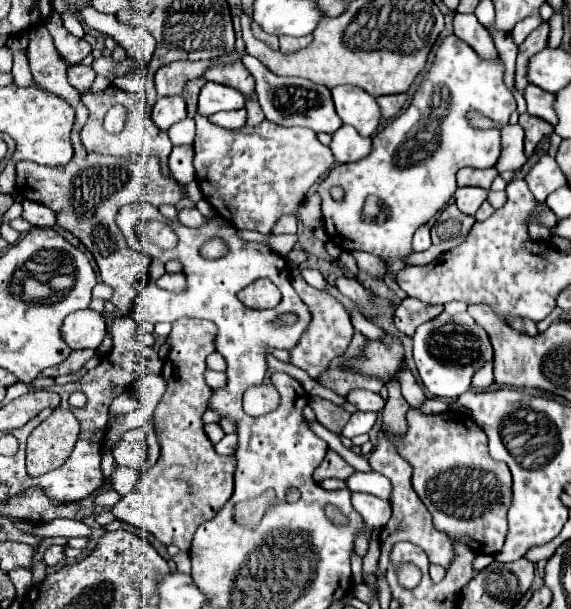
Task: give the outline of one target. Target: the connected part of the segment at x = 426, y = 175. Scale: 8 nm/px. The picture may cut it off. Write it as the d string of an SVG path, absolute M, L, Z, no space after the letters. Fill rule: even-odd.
M455 35L445 37L435 55L435 63L417 89L411 105L403 115L399 115L373 137L373 153L355 163L335 165L327 179L319 185L319 195L323 199L323 221L331 241L335 241L337 247L341 245L345 251L365 251L381 257L389 265L389 275L397 279L397 273L407 267L405 259L413 253L411 239L417 227L425 225L437 211L441 211L457 191L457 171L461 167L489 169L495 167L501 157L499 129L475 129L471 127L467 115L477 111L485 117L491 117L491 121L505 125L515 109L515 97L503 83L503 63L479 61L477 53L467 43L459 41ZM331 187L341 187L345 191L345 197L341 201L335 201L329 193Z

